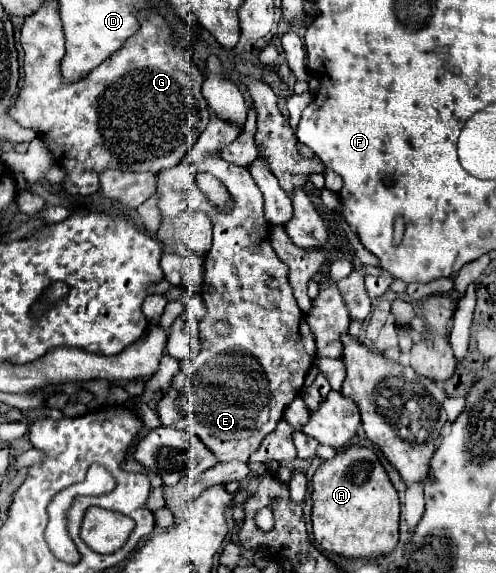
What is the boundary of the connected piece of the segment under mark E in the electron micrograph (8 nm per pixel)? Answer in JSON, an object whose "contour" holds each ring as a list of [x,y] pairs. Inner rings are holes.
{"contour":[[[216,116],[210,118],[210,124],[206,132],[198,138],[198,142],[190,148],[190,152],[182,158],[180,164],[162,170],[158,174],[158,190],[162,200],[158,204],[162,216],[162,226],[158,230],[158,238],[164,242],[164,246],[174,244],[174,232],[172,232],[172,220],[176,214],[182,212],[206,212],[214,226],[214,240],[212,248],[204,256],[204,282],[202,282],[202,298],[208,308],[208,316],[200,322],[200,342],[202,350],[194,360],[182,362],[180,374],[172,380],[172,392],[168,398],[174,398],[174,406],[178,406],[178,412],[184,418],[190,418],[196,426],[192,432],[204,442],[204,446],[218,458],[218,462],[230,462],[230,460],[242,460],[248,462],[248,456],[260,446],[262,438],[270,434],[276,424],[282,420],[286,406],[300,394],[304,378],[314,362],[316,356],[316,338],[306,324],[306,314],[298,308],[298,302],[292,294],[292,288],[288,284],[288,268],[286,264],[276,256],[272,244],[270,244],[270,224],[264,218],[264,200],[260,188],[254,184],[250,172],[242,166],[230,164],[220,158],[222,148],[226,148],[230,142],[234,142],[240,136],[240,128],[234,124],[226,124],[218,120]],[[198,172],[208,172],[216,176],[234,198],[234,210],[228,214],[216,212],[216,206],[212,206],[204,194],[200,194],[194,176]],[[216,318],[224,318],[230,326],[230,332],[226,336],[218,336],[214,332]]]}

